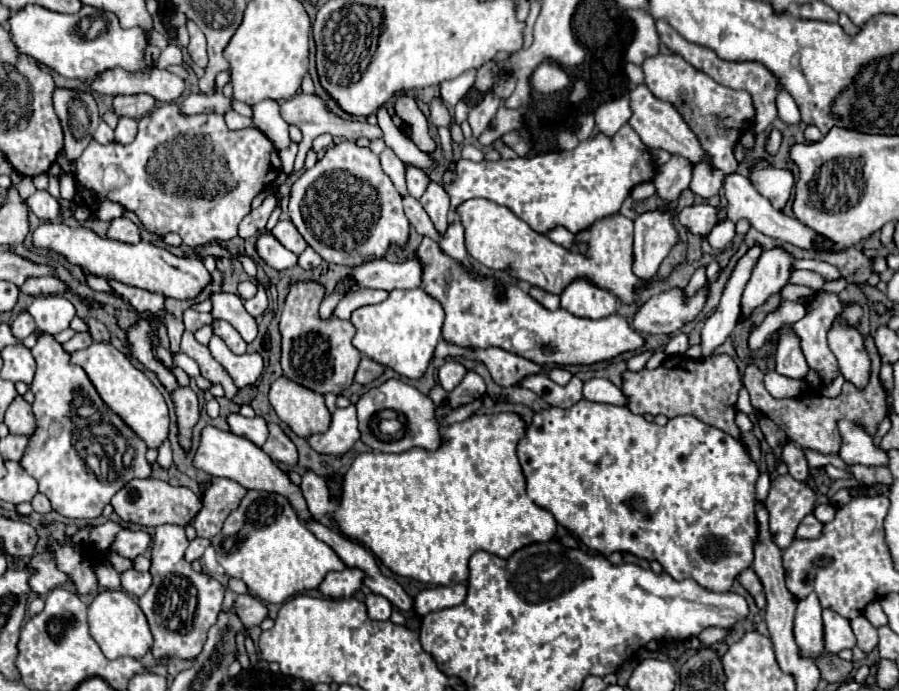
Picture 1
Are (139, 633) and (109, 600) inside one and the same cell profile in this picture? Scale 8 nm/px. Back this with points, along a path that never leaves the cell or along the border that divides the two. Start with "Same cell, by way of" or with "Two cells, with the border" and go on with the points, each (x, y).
Same cell, by way of (134, 626)

